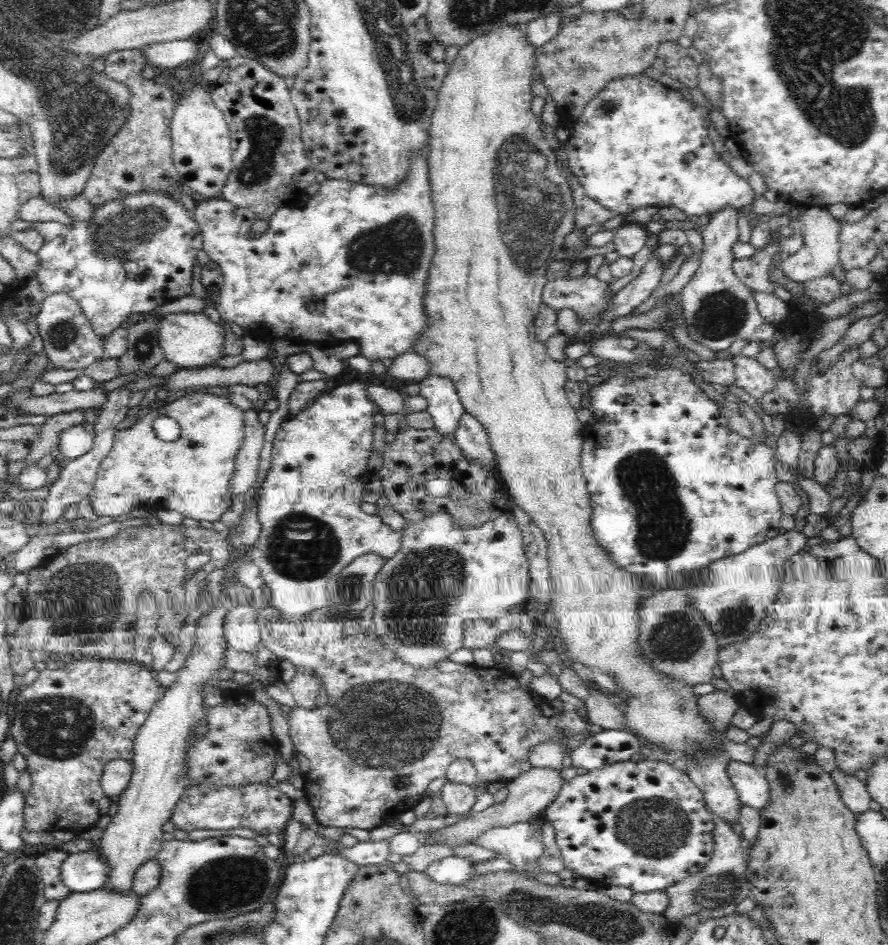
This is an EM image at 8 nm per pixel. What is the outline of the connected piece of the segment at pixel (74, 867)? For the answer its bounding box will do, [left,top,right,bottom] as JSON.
[60,849,110,892]

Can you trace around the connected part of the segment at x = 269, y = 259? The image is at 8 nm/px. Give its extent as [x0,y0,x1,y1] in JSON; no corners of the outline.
[193,152,436,360]

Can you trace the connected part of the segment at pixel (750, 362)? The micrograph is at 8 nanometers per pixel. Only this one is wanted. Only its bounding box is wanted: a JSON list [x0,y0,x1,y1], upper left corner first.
[734,354,774,398]

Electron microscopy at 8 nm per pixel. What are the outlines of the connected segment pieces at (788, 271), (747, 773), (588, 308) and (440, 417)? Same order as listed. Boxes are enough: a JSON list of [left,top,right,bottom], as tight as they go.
[[782,206,840,284],[726,761,770,813],[542,276,615,324],[419,375,464,433]]

